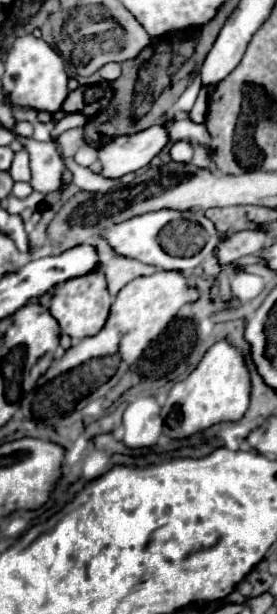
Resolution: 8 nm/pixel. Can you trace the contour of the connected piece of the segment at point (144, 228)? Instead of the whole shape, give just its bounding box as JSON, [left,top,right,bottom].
[101,209,221,275]

